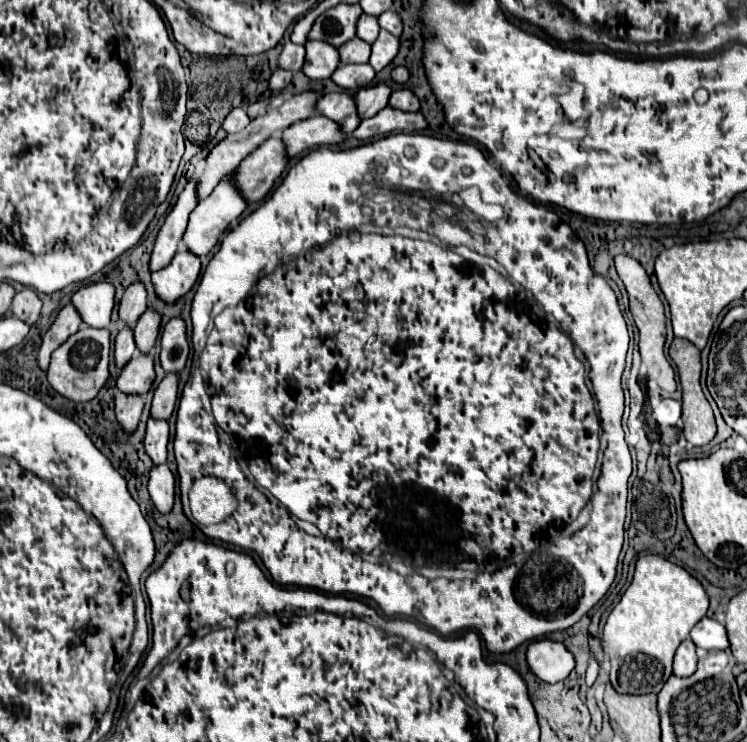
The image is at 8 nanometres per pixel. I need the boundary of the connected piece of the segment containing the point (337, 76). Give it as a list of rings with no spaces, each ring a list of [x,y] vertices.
[[[342,64],[332,74],[332,80],[338,86],[342,86],[344,90],[354,92],[358,88],[368,86],[374,76],[376,76],[376,72],[374,72],[374,68],[370,64]]]

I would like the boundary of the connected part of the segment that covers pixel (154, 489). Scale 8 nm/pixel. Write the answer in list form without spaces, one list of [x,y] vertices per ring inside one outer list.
[[[168,464],[152,466],[150,480],[148,480],[148,492],[150,492],[150,498],[156,504],[156,508],[164,514],[172,510],[174,486],[176,486],[176,478],[174,478],[172,470],[168,468]]]

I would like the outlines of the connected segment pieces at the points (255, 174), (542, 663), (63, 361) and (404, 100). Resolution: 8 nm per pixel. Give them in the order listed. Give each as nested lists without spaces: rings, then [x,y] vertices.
[[[280,136],[268,138],[236,168],[236,184],[250,202],[262,200],[286,170],[290,158]]]
[[[536,640],[528,646],[526,660],[530,670],[544,682],[554,684],[564,680],[574,670],[572,652],[556,640]]]
[[[82,326],[58,350],[54,350],[48,368],[48,382],[64,398],[74,402],[86,402],[92,400],[110,378],[108,366],[110,366],[110,332],[104,328]]]
[[[408,88],[394,90],[390,96],[390,106],[404,110],[404,112],[418,112],[420,110],[420,102],[416,100],[416,94]]]

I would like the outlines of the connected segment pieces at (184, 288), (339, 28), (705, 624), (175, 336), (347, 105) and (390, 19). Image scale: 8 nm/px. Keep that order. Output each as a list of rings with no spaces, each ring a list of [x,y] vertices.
[[[180,248],[170,264],[158,272],[152,272],[152,282],[162,300],[174,302],[184,296],[198,280],[202,262],[200,256],[192,254],[188,248]]]
[[[338,4],[316,20],[308,40],[324,40],[338,48],[356,36],[356,22],[360,14],[360,4]]]
[[[704,616],[692,628],[690,638],[694,640],[694,644],[698,648],[704,648],[704,650],[726,650],[726,648],[730,648],[724,624],[720,624],[714,618],[708,618],[708,616]]]
[[[172,318],[164,326],[160,362],[164,372],[178,372],[186,366],[190,354],[190,344],[186,336],[186,322],[182,318]]]
[[[334,92],[334,94],[324,94],[318,100],[318,112],[328,116],[330,120],[338,122],[346,134],[352,134],[360,126],[360,116],[358,116],[358,106],[352,94],[348,92]]]
[[[388,10],[388,12],[384,12],[384,14],[380,14],[378,16],[378,22],[380,22],[380,28],[384,28],[384,30],[388,30],[390,34],[394,34],[394,36],[400,36],[402,34],[402,18],[392,10]]]

